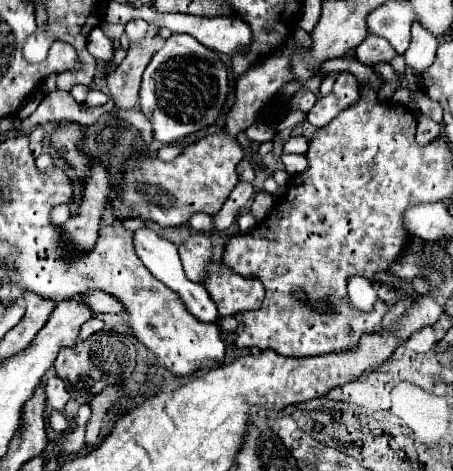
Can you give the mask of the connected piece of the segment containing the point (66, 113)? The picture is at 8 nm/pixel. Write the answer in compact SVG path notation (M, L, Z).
M53 91L47 97L43 97L43 101L39 103L39 107L31 117L21 120L17 132L31 133L37 125L59 123L59 121L75 121L89 127L95 125L97 119L111 109L113 109L113 101L109 101L103 107L91 109L85 105L77 105L75 99L65 91Z

